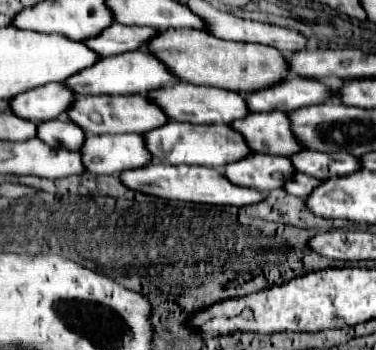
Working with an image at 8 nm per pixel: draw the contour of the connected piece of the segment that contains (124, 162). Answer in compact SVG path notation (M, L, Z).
M136 134L88 136L82 146L86 170L94 174L120 174L152 164L152 154L144 148L144 138Z

